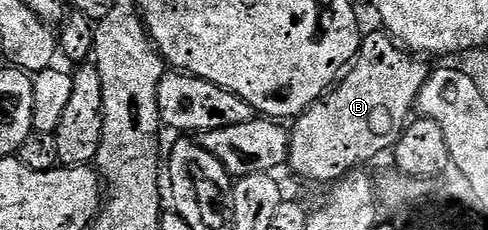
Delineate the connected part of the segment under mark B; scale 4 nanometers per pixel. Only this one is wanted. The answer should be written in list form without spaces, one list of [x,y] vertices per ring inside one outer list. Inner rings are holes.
[[[376,28],[373,34],[365,33],[360,43],[360,52],[356,56],[356,61],[352,63],[350,69],[339,79],[338,85],[323,99],[322,104],[311,106],[305,110],[299,118],[291,123],[290,133],[288,136],[288,161],[287,165],[292,166],[292,170],[300,178],[309,178],[312,182],[328,182],[327,184],[335,184],[340,179],[346,177],[347,174],[359,171],[367,162],[375,160],[379,154],[384,154],[393,149],[397,140],[400,139],[400,133],[404,131],[406,123],[413,117],[414,111],[417,109],[416,101],[422,92],[422,88],[426,84],[430,73],[430,66],[427,66],[423,57],[417,56],[415,53],[409,52],[405,47],[397,44],[383,29]]]

